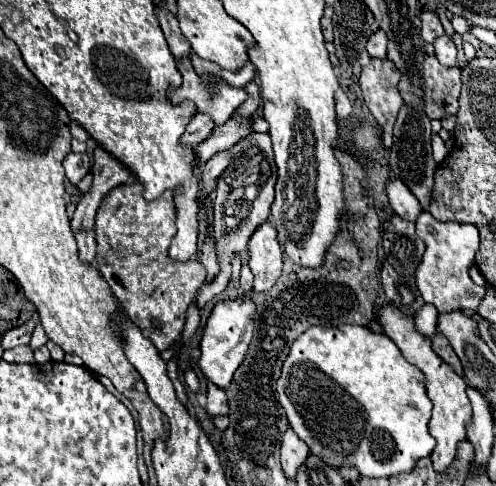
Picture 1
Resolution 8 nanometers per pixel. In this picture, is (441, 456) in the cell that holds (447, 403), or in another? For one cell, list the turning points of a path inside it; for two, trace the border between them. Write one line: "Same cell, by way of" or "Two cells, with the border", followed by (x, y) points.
Same cell, by way of (450, 448)

